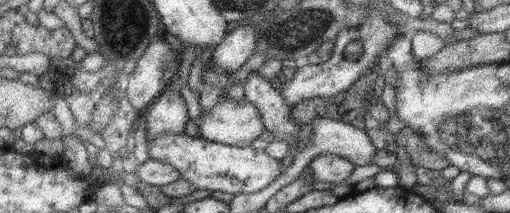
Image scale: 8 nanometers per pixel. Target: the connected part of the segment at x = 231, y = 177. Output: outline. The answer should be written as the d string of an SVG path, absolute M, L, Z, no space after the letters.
M162 134L152 142L146 141L149 157L171 165L180 174L180 178L189 181L195 189L222 191L232 195L252 193L270 185L283 168L280 160L270 157L264 150L252 147L235 147L222 145L202 138L191 138L183 135Z

